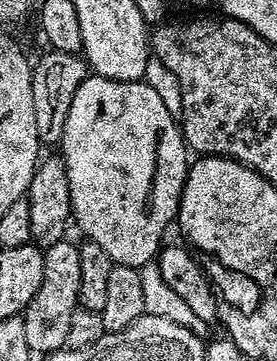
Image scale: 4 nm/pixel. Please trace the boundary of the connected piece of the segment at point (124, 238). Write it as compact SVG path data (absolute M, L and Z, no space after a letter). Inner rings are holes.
M86 76L79 90L75 90L75 98L71 98L71 110L67 110L67 122L63 122L59 155L67 170L76 227L78 224L88 239L99 242L111 254L114 264L140 269L141 265L150 263L163 247L161 239L169 223L172 225L177 219L177 207L181 204L191 163L178 117L163 106L159 94L141 80Z

